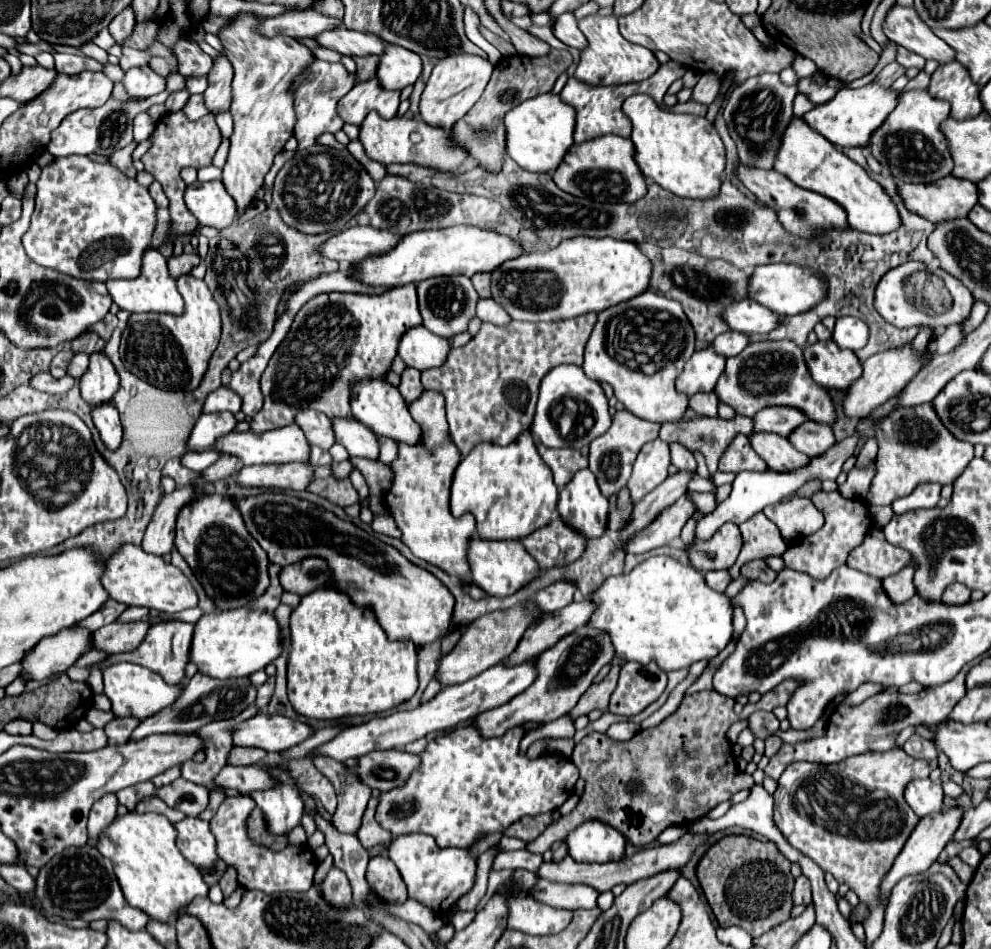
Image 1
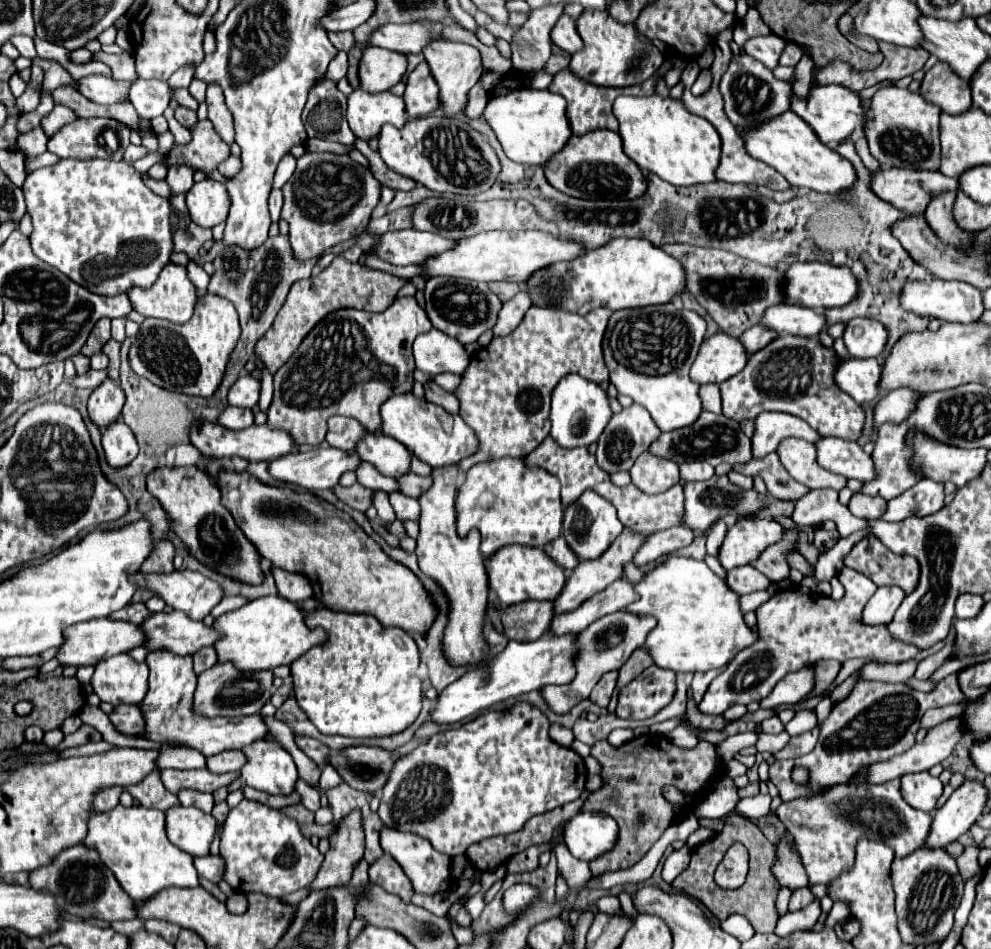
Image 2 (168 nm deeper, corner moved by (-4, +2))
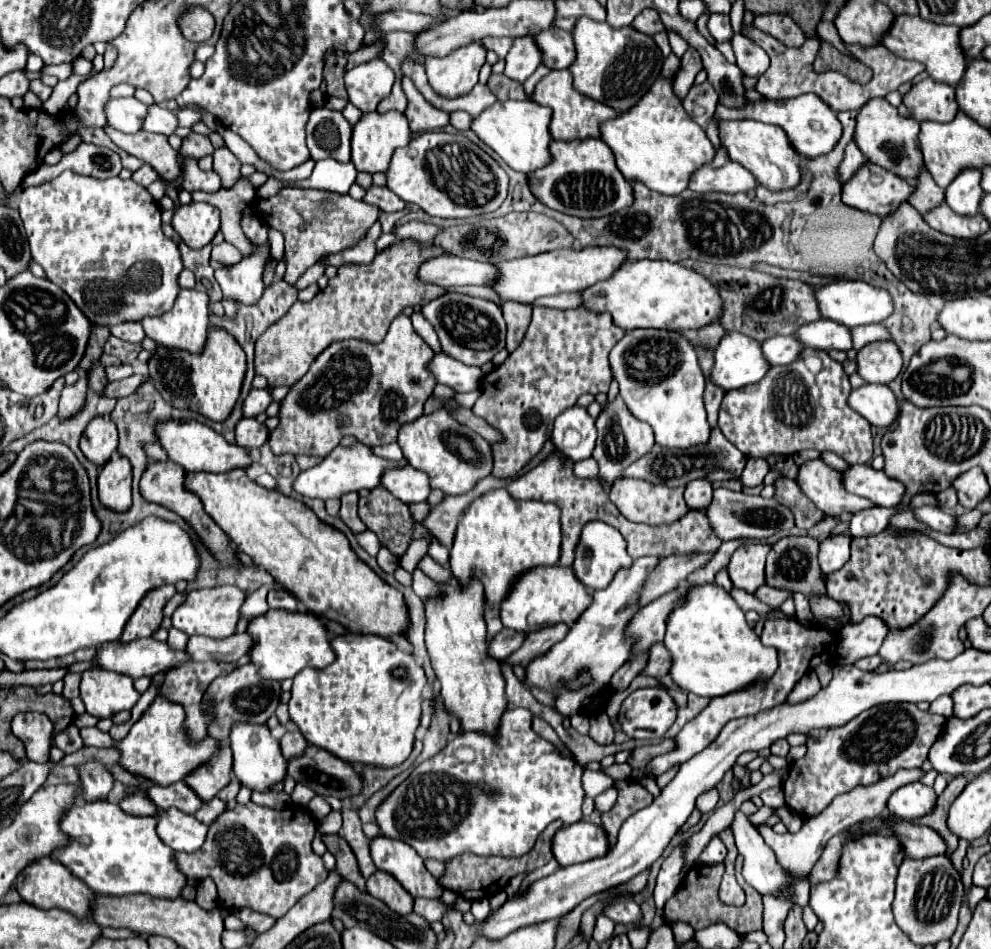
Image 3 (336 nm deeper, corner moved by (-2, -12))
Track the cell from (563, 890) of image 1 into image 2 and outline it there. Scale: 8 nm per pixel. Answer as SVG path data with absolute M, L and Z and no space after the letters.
M515 884L505 892L503 906L505 906L505 910L515 912L515 910L531 904L535 898L537 898L537 888L527 886L527 884Z

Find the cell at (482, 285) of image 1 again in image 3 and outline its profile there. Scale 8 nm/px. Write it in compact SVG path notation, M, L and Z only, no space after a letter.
M503 302L501 310L507 322L507 350L513 352L523 340L527 324L531 322L531 306L519 302Z

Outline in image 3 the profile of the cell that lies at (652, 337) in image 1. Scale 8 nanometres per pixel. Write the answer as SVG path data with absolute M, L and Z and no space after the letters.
M655 328L627 330L625 336L613 346L609 362L627 410L635 418L651 424L657 444L667 448L689 448L691 444L703 444L709 440L709 424L703 406L705 376L697 360L697 348L681 332L665 332Z

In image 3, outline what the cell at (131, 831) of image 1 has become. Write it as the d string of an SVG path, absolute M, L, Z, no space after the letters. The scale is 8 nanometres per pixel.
M111 802L73 806L61 820L61 830L71 836L71 842L57 850L55 858L77 878L85 880L97 894L149 894L155 898L177 898L187 884L187 876L179 872L175 852L159 840L155 826L157 818L125 814Z

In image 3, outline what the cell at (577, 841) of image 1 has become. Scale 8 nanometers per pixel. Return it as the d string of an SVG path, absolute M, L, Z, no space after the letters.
M575 822L561 828L553 840L553 854L561 866L581 864L605 856L609 850L607 834L601 826L589 822Z

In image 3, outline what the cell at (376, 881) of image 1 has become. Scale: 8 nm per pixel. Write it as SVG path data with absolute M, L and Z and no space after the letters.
M377 870L367 878L367 892L399 914L409 914L413 910L413 896L403 890L391 874L383 870Z

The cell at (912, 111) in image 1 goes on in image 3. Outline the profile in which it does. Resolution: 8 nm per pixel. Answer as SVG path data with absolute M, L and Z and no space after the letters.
M869 100L857 114L855 144L869 162L895 172L909 182L915 182L919 178L919 172L925 168L923 154L919 150L919 130L921 126L917 120L913 120L911 116L901 116L897 108L887 100Z

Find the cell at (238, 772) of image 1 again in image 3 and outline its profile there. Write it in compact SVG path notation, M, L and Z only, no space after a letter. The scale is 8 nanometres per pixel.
M183 780L171 786L153 786L147 790L147 794L161 810L175 806L185 814L195 814L203 806L203 800Z

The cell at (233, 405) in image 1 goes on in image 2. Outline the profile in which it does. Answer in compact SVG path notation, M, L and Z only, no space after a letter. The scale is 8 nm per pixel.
M243 374L229 390L229 404L239 408L253 408L259 400L259 390L261 382L251 374Z

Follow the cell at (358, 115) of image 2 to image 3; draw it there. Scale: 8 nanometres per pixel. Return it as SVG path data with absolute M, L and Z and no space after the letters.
M365 112L357 124L353 124L353 136L351 136L351 154L353 164L357 170L367 172L385 172L391 160L391 154L395 148L407 146L411 140L411 130L407 124L407 118L401 112Z

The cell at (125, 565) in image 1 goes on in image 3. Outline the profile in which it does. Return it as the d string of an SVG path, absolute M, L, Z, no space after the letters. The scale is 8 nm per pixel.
M215 586L215 588L199 588L187 592L187 600L177 606L171 616L171 622L177 630L185 634L203 634L209 638L227 638L235 632L239 622L239 608L245 600L245 594L237 586Z

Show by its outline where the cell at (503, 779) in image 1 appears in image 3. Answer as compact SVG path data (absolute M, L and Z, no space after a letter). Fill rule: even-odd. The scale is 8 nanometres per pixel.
M527 708L507 710L495 734L461 732L449 740L437 756L419 764L409 778L377 806L375 816L383 836L403 840L413 846L421 858L447 862L465 852L481 856L523 856L553 820L563 820L565 824L579 822L585 798L581 786L583 768L573 758L561 756L551 742L537 736L531 728L531 720L533 714ZM463 746L475 750L471 762L457 758L457 750Z

